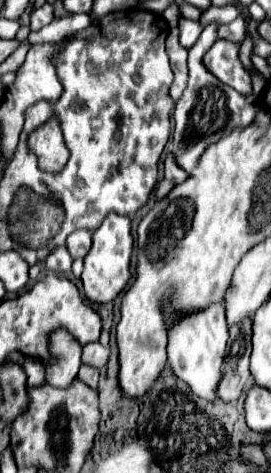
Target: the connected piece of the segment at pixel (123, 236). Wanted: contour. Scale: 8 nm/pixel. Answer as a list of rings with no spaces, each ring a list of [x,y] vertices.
[[[109,214],[99,230],[93,232],[93,246],[85,258],[85,270],[81,274],[83,292],[87,300],[93,304],[107,304],[113,302],[119,292],[127,286],[131,272],[131,254],[133,254],[133,236],[131,236],[131,220],[127,216]]]

